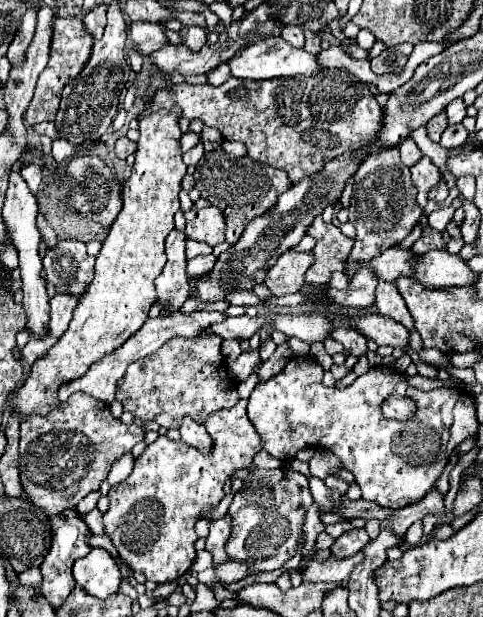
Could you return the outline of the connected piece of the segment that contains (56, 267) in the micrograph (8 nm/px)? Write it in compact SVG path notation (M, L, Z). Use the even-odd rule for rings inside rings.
M60 241L44 257L46 281L50 281L58 293L82 295L88 283L94 279L94 257L86 253L82 241Z

